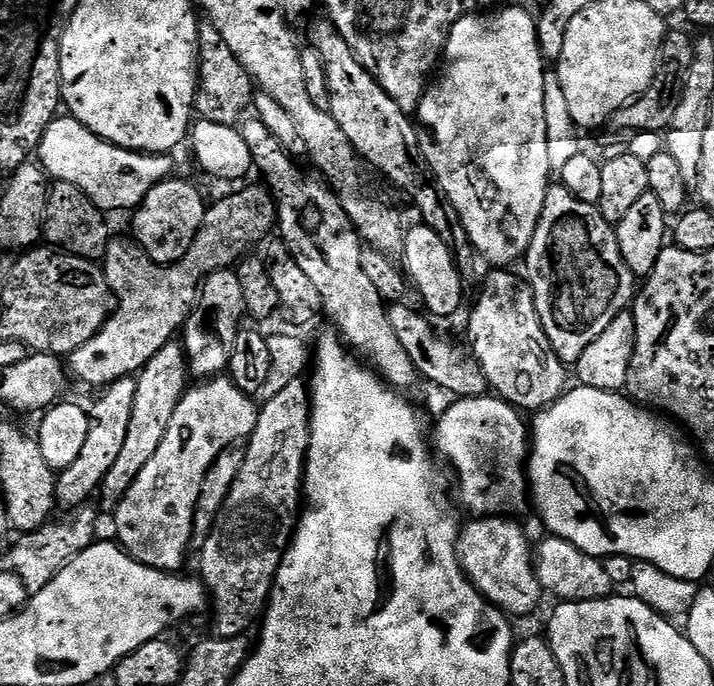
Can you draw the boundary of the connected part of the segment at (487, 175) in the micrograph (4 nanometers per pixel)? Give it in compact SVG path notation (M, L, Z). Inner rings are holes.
M527 7L484 10L479 14L463 16L458 23L453 24L442 57L444 77L437 84L435 81L425 91L424 96L420 99L420 106L414 113L420 127L420 149L422 154L430 166L430 170L436 176L436 182L440 185L440 189L448 197L448 201L454 206L456 213L460 215L460 221L466 230L468 241L486 257L489 265L500 270L511 269L515 260L523 261L527 257L528 247L534 238L534 230L538 226L538 218L542 214L542 202L546 202L546 190L550 187L550 165L547 162L546 113L543 106L543 86L546 75L546 68L544 67L546 67L546 61L540 51L540 43L536 37L537 17L535 15L531 16L528 11Z

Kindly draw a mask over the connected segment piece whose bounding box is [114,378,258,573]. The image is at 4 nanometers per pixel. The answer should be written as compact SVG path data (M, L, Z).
M227 378L205 380L184 393L154 458L146 462L134 486L130 486L122 502L114 508L115 539L139 564L163 572L179 573L183 569L180 567L184 564L184 555L190 552L192 523L202 494L202 482L206 482L206 474L218 454L237 447L251 436L258 415L256 402Z

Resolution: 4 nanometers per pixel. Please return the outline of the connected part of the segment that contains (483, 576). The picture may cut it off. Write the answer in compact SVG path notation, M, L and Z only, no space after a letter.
M501 514L499 516L481 516L479 518L469 519L469 524L465 523L460 529L460 541L456 543L456 557L460 560L460 569L463 570L468 576L468 581L476 587L477 591L481 592L484 597L489 600L491 604L495 604L497 608L503 610L509 617L515 616L528 616L536 608L536 603L539 602L540 596L542 597L542 589L538 578L536 577L536 566L534 563L534 548L530 543L528 545L528 536L524 533L524 528L520 524L515 524L515 519L509 518L507 515Z

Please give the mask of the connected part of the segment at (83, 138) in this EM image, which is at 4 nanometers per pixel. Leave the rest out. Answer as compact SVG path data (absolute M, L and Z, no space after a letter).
M71 114L57 115L50 122L38 149L38 163L53 181L78 186L78 190L82 190L82 194L105 214L139 208L155 184L173 175L172 159L168 154L132 152L106 142Z

